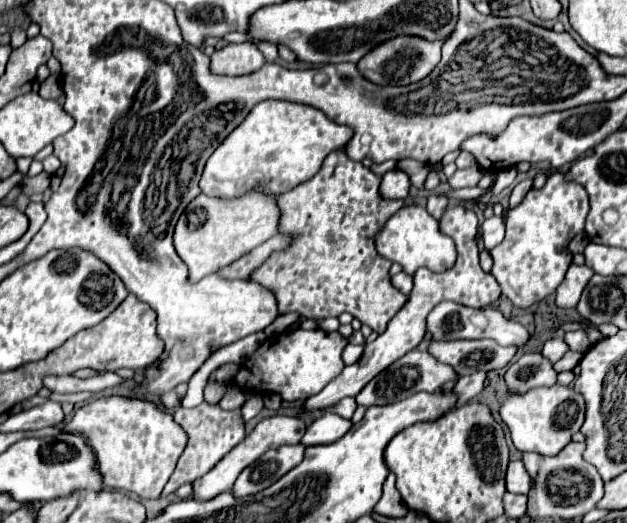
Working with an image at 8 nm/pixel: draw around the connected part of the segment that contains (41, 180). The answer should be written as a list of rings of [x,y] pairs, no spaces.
[[[40,173],[36,177],[26,177],[24,179],[24,193],[32,195],[32,193],[44,193],[44,189],[50,185],[50,175],[48,173]]]

